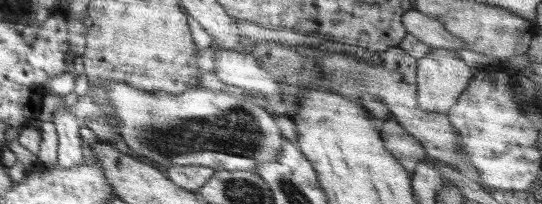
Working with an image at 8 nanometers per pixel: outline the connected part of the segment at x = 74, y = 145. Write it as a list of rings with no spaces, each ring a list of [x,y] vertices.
[[[62,96],[62,105],[55,111],[52,121],[58,133],[57,166],[81,167],[86,164],[82,154],[81,124],[74,115],[71,115],[68,107]]]

